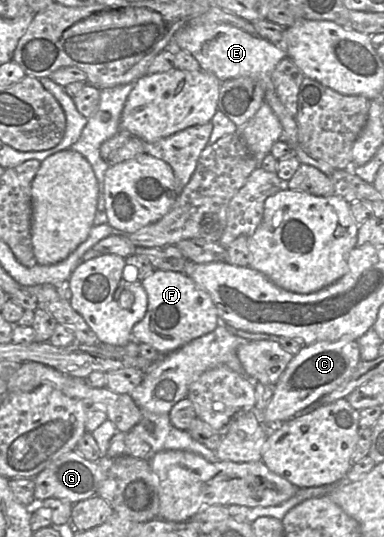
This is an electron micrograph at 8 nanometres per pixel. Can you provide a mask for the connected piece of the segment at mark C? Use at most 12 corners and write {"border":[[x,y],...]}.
{"border":[[357,340],[304,345],[259,414],[267,427],[337,389],[360,361]]}

